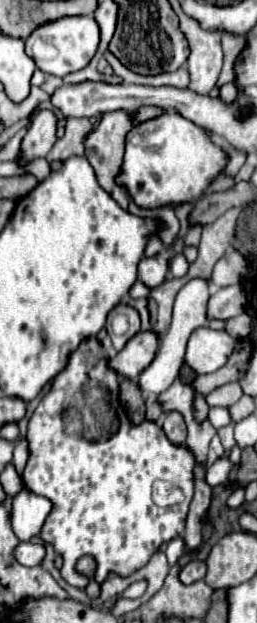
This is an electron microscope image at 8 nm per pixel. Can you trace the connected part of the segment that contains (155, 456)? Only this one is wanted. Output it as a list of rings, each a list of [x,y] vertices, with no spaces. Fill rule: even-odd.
[[[92,336],[69,356],[69,364],[51,384],[51,392],[63,390],[67,396],[79,390],[85,380],[97,380],[102,387],[85,388],[85,392],[75,396],[69,406],[69,428],[73,428],[73,434],[81,436],[81,440],[67,436],[65,420],[53,416],[53,410],[47,412],[47,402],[37,406],[27,428],[29,460],[23,472],[25,488],[37,496],[49,498],[53,504],[53,510],[41,528],[41,540],[63,556],[61,576],[81,590],[87,586],[87,578],[75,572],[75,562],[81,556],[91,554],[97,560],[95,580],[99,584],[111,574],[131,576],[149,562],[161,544],[183,536],[187,508],[193,498],[195,454],[187,446],[173,444],[159,424],[149,420],[133,424],[128,419],[118,401],[119,376],[108,367],[108,362],[103,344]],[[90,346],[97,348],[97,356],[90,352]],[[87,440],[99,442],[89,444]],[[159,480],[169,482],[183,492],[183,502],[171,504],[179,506],[179,510],[155,504],[153,484]]]

